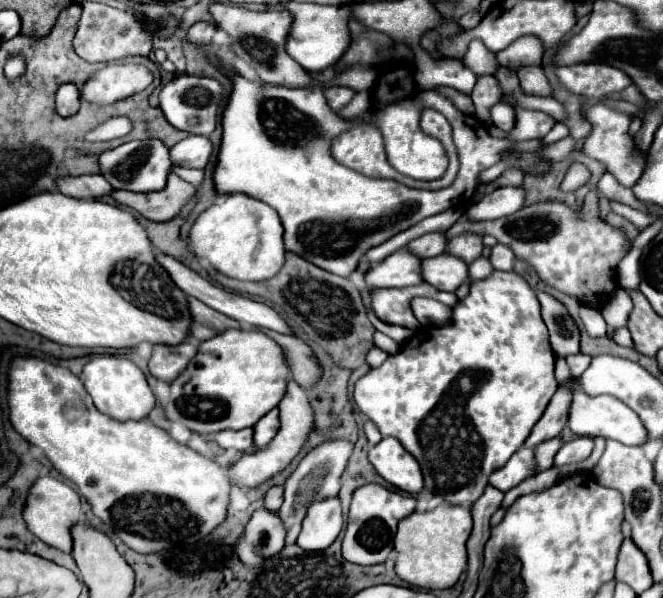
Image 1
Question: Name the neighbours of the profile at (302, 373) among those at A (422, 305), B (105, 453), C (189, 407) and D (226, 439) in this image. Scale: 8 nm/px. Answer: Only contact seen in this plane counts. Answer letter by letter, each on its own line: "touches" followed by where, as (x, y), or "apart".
A: apart
B: touches (297, 382)
C: touches (279, 348)
D: apart

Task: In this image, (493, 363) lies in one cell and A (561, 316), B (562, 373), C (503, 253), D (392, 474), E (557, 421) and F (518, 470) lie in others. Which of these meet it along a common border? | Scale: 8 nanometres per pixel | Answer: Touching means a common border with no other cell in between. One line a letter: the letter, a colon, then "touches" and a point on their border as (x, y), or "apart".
A: touches (544, 325)
B: touches (553, 372)
C: touches (503, 271)
D: touches (410, 455)
E: touches (540, 416)
F: touches (505, 463)

